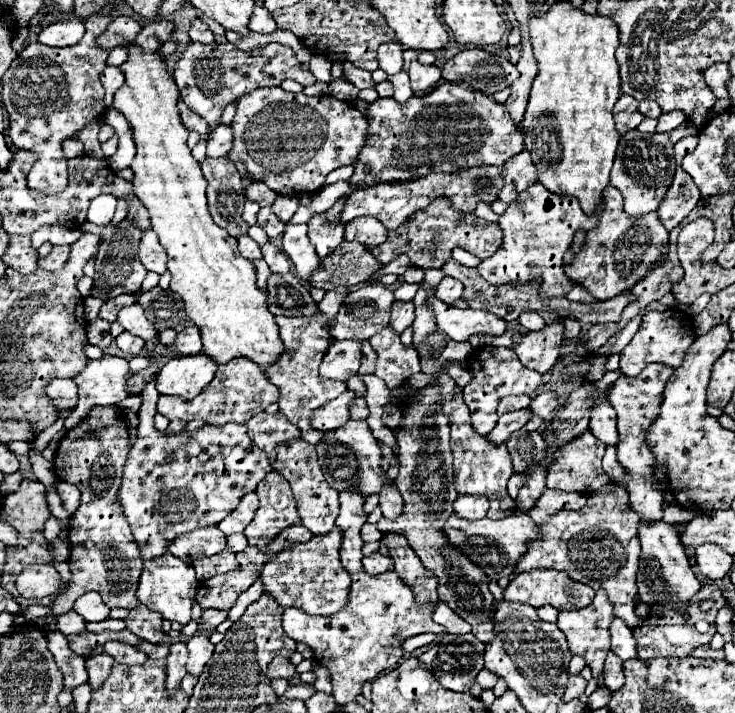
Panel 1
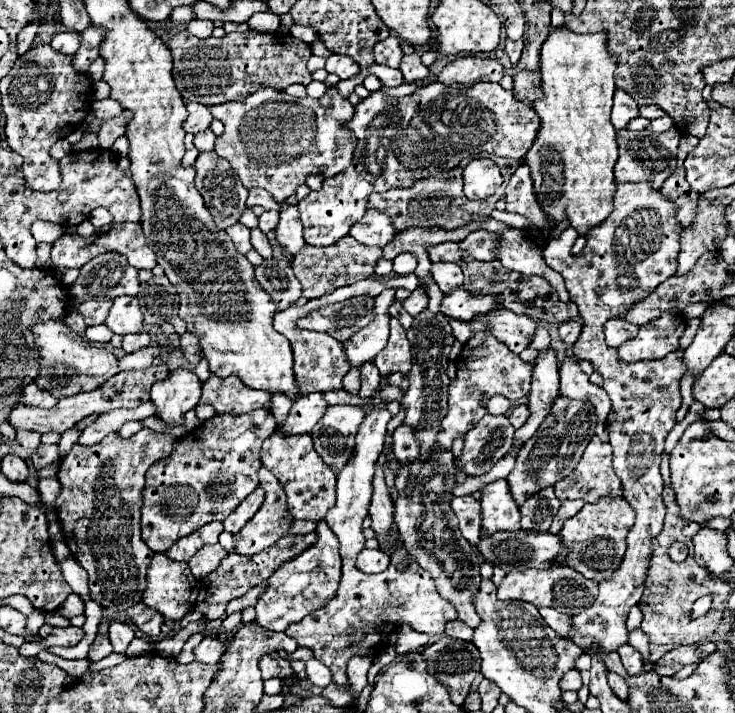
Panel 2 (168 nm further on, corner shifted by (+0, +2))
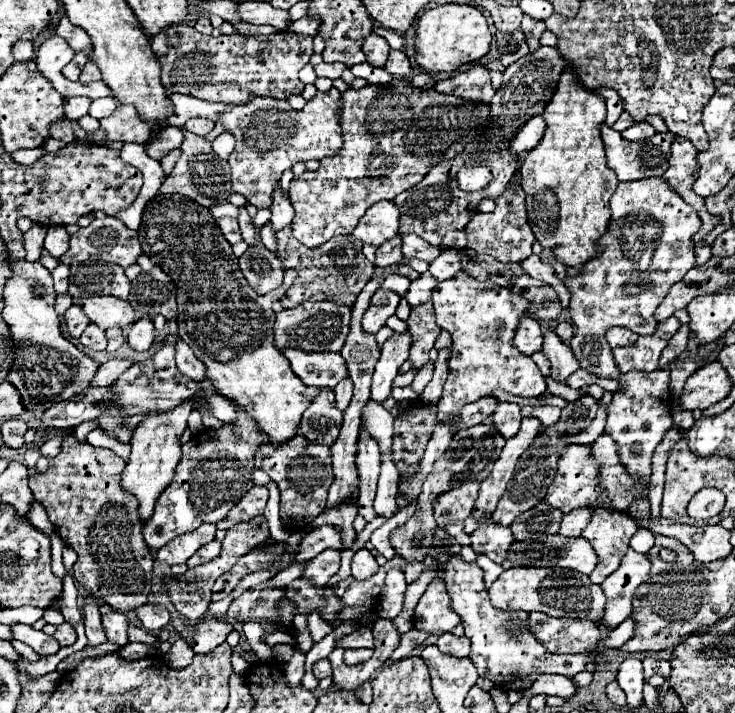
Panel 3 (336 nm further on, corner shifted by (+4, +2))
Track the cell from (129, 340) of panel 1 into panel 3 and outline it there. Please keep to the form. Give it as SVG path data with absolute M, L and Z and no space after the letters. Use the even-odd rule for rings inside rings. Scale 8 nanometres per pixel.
M142 317L136 323L132 323L132 327L128 331L128 345L134 351L148 351L152 343L154 343L154 323L152 323L152 319Z

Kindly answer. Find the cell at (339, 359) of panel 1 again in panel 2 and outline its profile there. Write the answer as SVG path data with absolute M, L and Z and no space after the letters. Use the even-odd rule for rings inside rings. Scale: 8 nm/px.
M386 289L376 297L376 317L364 329L354 333L348 341L344 341L344 353L350 367L362 367L366 361L374 359L384 343L388 341L388 307L394 301L394 289Z

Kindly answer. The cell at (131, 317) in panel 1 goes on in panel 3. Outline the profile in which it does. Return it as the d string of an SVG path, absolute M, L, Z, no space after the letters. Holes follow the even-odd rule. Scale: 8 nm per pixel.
M94 295L84 299L74 297L74 305L80 305L90 323L96 323L100 329L128 327L130 323L134 323L132 305L116 297L104 297L104 295Z

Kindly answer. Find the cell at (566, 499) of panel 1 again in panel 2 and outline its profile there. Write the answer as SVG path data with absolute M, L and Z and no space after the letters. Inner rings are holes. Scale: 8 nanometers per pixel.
M564 499L562 505L560 505L560 509L558 509L558 513L556 513L556 517L554 517L554 521L552 521L552 527L550 527L548 531L550 531L550 533L558 533L558 531L562 529L562 523L564 523L568 517L576 515L576 513L582 509L582 505L584 505L584 503L580 503L580 501L568 501L568 499Z

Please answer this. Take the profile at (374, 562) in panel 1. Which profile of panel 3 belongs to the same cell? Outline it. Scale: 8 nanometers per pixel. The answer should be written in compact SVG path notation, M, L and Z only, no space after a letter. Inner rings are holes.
M358 549L352 557L352 577L362 581L362 579L368 579L370 575L374 575L376 571L378 571L378 563L376 563L374 555L368 549Z

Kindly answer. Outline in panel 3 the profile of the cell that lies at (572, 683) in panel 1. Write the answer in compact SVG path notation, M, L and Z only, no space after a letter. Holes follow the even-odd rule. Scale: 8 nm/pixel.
M538 675L536 683L532 683L532 687L528 687L526 695L534 697L534 695L558 695L558 697L572 697L576 693L572 681L564 675Z

